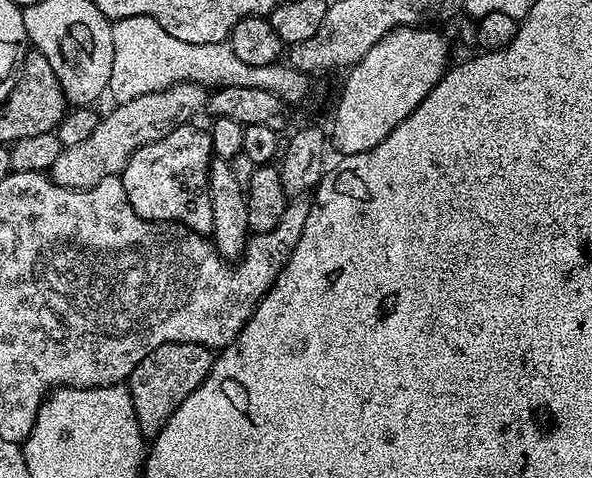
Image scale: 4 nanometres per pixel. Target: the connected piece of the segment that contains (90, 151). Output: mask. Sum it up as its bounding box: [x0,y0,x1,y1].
[50,82,209,190]

